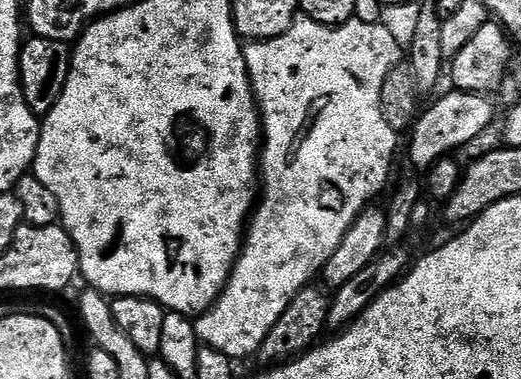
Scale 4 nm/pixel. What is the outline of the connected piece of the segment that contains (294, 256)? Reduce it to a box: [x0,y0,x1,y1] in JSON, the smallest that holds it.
[194,16,405,360]

